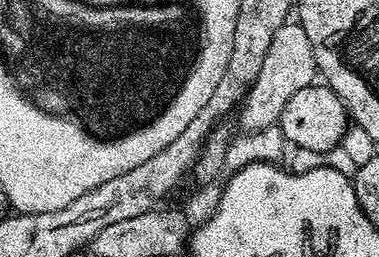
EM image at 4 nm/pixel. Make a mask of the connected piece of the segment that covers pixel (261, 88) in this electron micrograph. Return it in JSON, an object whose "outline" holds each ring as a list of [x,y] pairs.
{"outline":[[[287,21],[275,33],[274,40],[271,41],[270,48],[266,51],[262,68],[258,71],[257,79],[249,87],[242,105],[239,107],[239,129],[251,132],[277,125],[282,116],[282,108],[286,108],[286,104],[290,104],[290,96],[294,96],[294,92],[302,92],[302,88],[313,85],[317,78],[318,71],[314,52],[310,48],[310,40],[307,38],[306,32],[295,21]]]}

